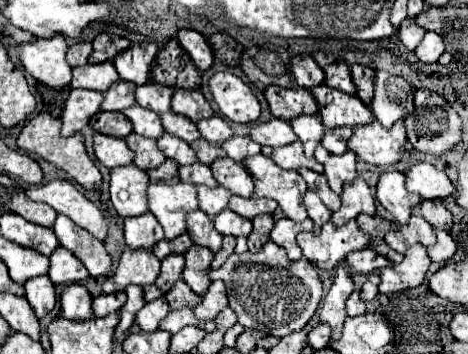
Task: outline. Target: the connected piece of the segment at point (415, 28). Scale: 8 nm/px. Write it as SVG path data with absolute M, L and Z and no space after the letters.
M407 17L407 19L403 21L403 25L399 27L399 39L403 41L403 45L405 45L409 51L413 51L413 49L421 43L423 35L425 35L425 29L419 27L419 25L415 23L415 19L411 19L411 17Z

